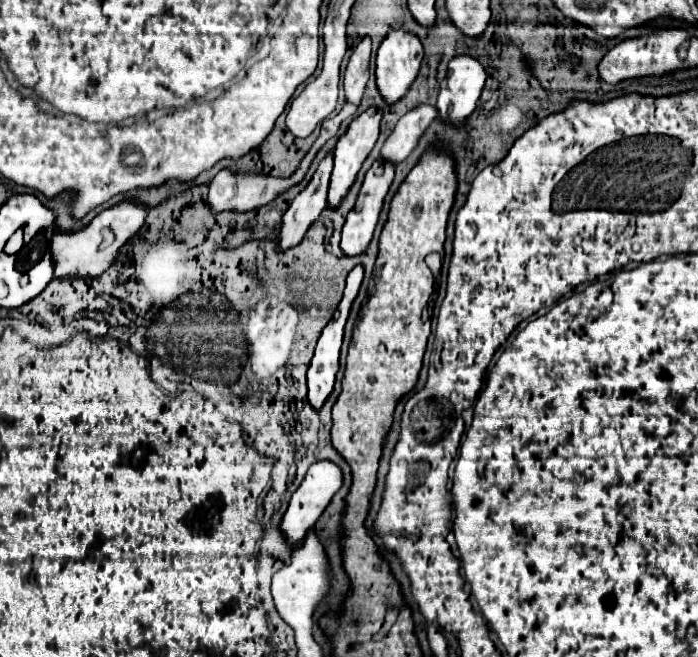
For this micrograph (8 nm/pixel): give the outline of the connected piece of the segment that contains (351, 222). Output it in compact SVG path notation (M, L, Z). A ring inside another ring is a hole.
M377 159L369 173L365 175L357 203L353 211L347 215L341 233L341 249L347 257L355 257L367 251L373 239L379 213L383 209L385 195L391 187L393 173L395 173L393 165L385 165L381 159Z

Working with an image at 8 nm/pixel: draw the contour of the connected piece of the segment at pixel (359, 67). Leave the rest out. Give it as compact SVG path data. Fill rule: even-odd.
M365 37L361 39L361 43L355 47L347 71L343 75L343 83L345 83L345 97L349 103L359 105L367 79L369 79L369 55L371 55L371 39Z

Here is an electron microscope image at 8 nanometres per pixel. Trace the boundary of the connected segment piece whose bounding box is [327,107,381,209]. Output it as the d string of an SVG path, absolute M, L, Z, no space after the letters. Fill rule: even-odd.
M367 109L365 113L361 113L359 117L355 117L347 129L347 133L343 137L339 137L335 153L333 153L333 173L331 173L331 185L329 185L329 209L337 209L341 205L341 201L345 199L345 195L349 193L351 185L355 183L355 177L361 169L361 165L365 163L367 155L371 153L371 149L377 143L379 137L379 121L381 121L381 111L377 109Z

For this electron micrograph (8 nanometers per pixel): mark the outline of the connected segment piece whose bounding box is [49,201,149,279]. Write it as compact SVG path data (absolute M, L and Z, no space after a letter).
M119 203L103 213L99 213L87 227L77 233L55 233L51 237L51 255L53 255L53 279L65 277L83 277L95 279L105 273L117 259L121 247L141 229L149 207L135 203Z

